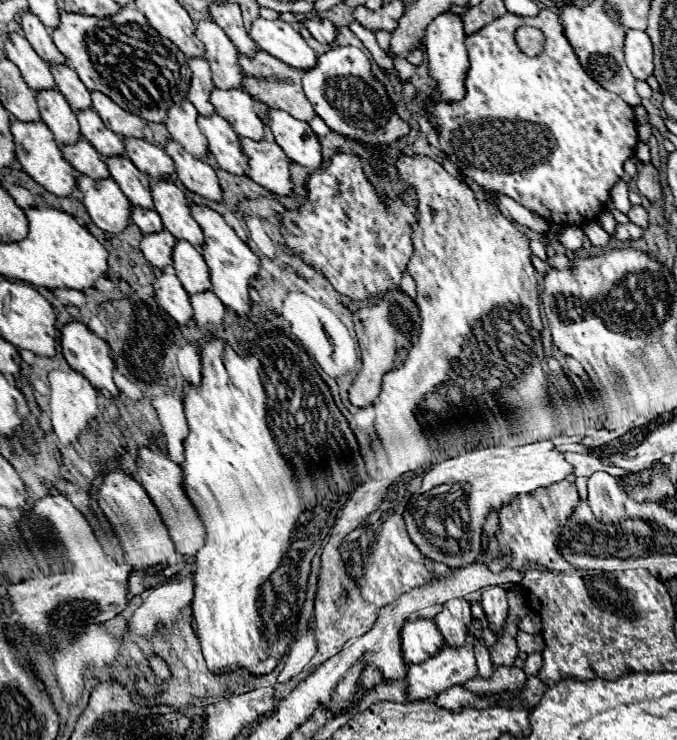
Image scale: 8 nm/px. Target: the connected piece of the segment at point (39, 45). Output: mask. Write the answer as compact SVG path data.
M26 12L22 16L22 30L26 40L32 44L42 60L46 60L48 64L66 64L66 56L52 42L48 28L32 12Z

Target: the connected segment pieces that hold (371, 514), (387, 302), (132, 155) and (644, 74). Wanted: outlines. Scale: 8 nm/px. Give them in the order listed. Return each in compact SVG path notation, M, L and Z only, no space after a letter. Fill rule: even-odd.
M424 472L392 476L390 484L376 482L374 490L368 492L362 484L344 504L320 556L322 568L314 600L314 636L318 650L308 668L320 666L340 652L348 640L366 634L374 626L382 606L394 602L404 592L440 578L440 574L428 570L426 556L412 544L404 524L404 510L410 496L418 492L422 476ZM370 540L374 546L370 546Z
M388 292L376 304L368 308L360 308L352 314L354 330L358 336L360 352L362 352L362 370L358 372L354 384L348 390L348 400L352 406L368 408L376 400L380 392L380 382L386 372L394 368L396 352L402 348L410 348L420 332L420 312L416 302L404 292Z
M130 138L126 140L126 156L136 164L138 170L146 172L154 180L168 178L176 172L174 160L156 144L150 144L146 140Z
M628 30L626 32L624 52L626 52L626 64L638 80L646 80L654 72L652 40L644 30Z

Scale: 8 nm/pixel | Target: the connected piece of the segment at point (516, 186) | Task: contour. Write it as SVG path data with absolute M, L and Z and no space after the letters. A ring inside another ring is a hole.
M548 8L540 10L534 18L506 14L476 34L466 36L466 48L470 58L466 98L454 104L432 102L428 108L430 122L440 126L438 140L448 160L484 192L498 190L508 194L554 224L584 226L592 222L606 208L610 190L622 176L624 160L634 156L638 142L634 110L584 72L580 60L576 60L576 52L572 52L572 44L564 36L558 14ZM520 26L534 26L544 32L546 42L540 56L526 56L518 48L514 32Z

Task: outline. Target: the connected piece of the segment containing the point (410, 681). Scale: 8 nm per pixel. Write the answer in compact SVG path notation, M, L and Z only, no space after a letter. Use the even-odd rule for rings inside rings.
M486 618L482 622L476 622L476 620L472 622L468 644L464 648L460 648L460 650L456 650L456 648L442 648L436 656L432 656L424 664L410 664L408 672L406 672L406 678L404 678L404 682L406 682L406 698L410 702L416 702L416 700L434 700L440 692L448 690L450 686L464 684L466 680L476 678L478 670L476 670L476 660L474 660L474 636L482 634L484 626L488 626Z

